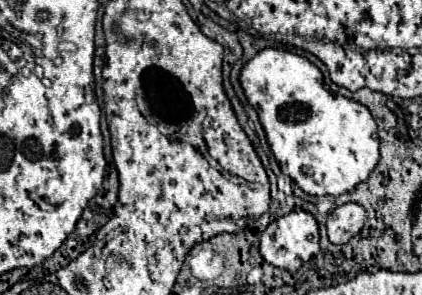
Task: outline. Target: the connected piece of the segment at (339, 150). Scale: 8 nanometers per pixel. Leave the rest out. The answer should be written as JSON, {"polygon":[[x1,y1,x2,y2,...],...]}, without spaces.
{"polygon":[[264,47,240,71,240,85,256,109,266,131,268,145,284,175,292,177,296,185,308,195,342,195,352,191,360,181,366,181,378,163,378,127,370,111,342,95,334,95,324,87,324,77,316,65,292,51]]}

